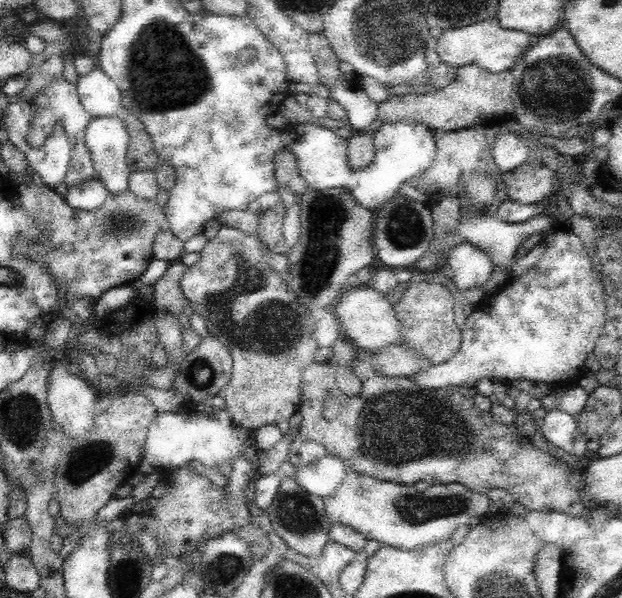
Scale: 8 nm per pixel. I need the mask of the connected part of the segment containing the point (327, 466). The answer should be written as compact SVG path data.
M326 455L304 464L304 466L294 466L294 481L309 494L320 496L323 500L331 498L341 486L348 468L342 458Z

